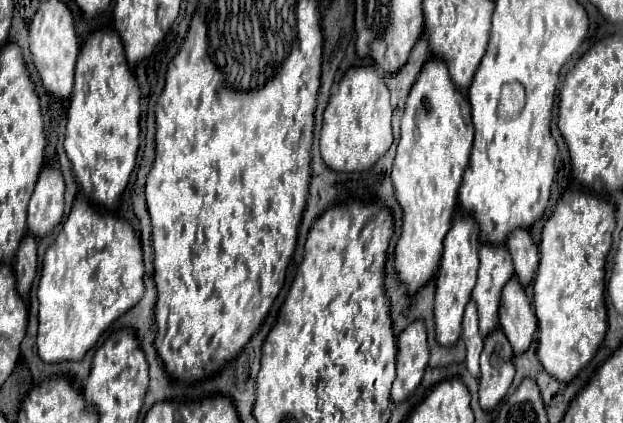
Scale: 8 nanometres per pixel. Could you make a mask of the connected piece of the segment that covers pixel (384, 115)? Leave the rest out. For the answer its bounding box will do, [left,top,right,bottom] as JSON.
[320,65,392,171]

